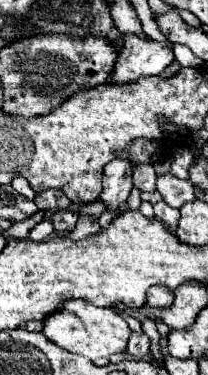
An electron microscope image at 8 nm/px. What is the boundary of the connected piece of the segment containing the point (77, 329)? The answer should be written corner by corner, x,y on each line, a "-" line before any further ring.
68,299
62,303
62,307
54,313
50,313
44,321
42,333
62,349
70,353
84,355
88,359
98,359
98,357
110,357
112,353
124,351
128,337
130,337
130,327
128,323
116,315
112,309
106,307
96,307
90,301
82,299

